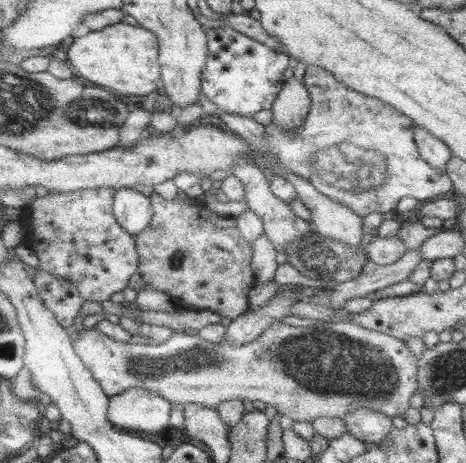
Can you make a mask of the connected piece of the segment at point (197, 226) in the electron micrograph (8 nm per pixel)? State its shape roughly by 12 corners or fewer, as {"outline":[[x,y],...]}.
{"outline":[[156,189],[131,288],[238,319],[258,283],[237,217]]}

